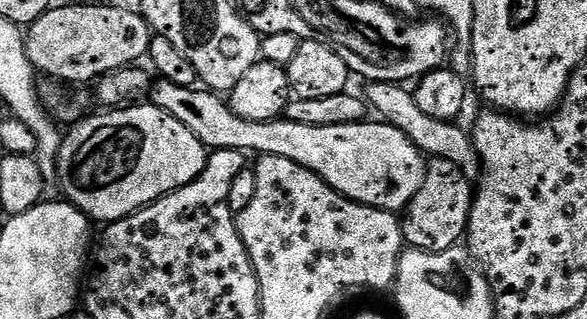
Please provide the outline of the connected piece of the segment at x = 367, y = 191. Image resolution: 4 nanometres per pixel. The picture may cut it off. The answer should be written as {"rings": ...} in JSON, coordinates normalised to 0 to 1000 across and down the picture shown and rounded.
{"rings":[[[276,248],[266,257],[266,266],[262,257],[254,279],[256,326],[295,361],[302,386],[315,386],[315,398],[322,398],[322,411],[329,411],[329,423],[336,423],[339,445],[351,455],[354,470],[411,467],[451,492],[499,498],[499,511],[513,511],[513,524],[533,536],[533,549],[545,555],[559,586],[571,592],[583,618],[637,655],[654,655],[670,671],[692,658],[704,611],[717,599],[717,574],[727,545],[722,483],[716,480],[712,461],[683,411],[676,411],[676,398],[647,386],[644,376],[632,379],[634,373],[603,379],[593,392],[555,392],[554,398],[533,398],[526,386],[499,386],[487,373],[426,379],[411,373],[411,361],[395,348],[392,326],[365,285],[354,285],[346,273],[302,273],[302,260],[288,260]]]}

